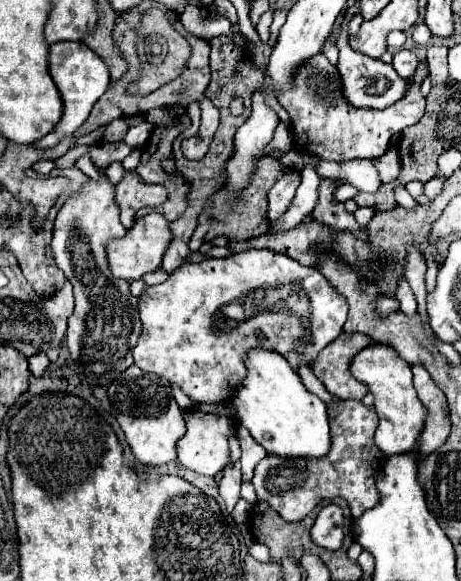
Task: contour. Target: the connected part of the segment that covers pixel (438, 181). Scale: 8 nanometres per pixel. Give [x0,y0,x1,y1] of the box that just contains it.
[424,177,444,199]

